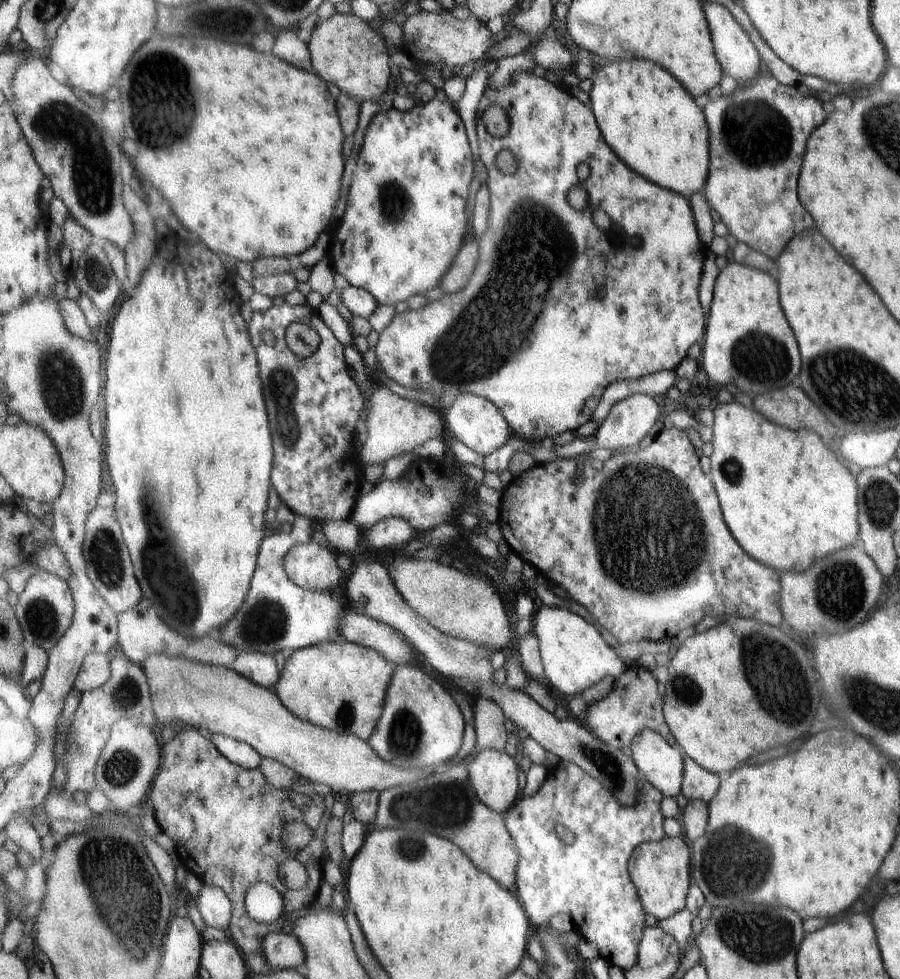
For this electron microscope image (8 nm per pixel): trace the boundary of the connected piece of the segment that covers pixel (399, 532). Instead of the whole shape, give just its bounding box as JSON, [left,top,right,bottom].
[364,518,415,550]

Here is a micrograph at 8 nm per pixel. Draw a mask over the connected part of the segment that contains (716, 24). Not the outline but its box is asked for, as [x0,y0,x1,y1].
[705,4,761,86]

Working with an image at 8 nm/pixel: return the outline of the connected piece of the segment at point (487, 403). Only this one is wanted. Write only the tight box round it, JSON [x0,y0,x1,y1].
[444,393,515,457]

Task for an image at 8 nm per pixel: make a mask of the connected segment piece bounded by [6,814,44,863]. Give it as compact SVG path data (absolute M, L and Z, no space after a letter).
M20 814L14 817L8 824L6 833L14 848L21 847L26 850L35 858L36 863L42 860L42 856L44 856L42 837L26 817Z

